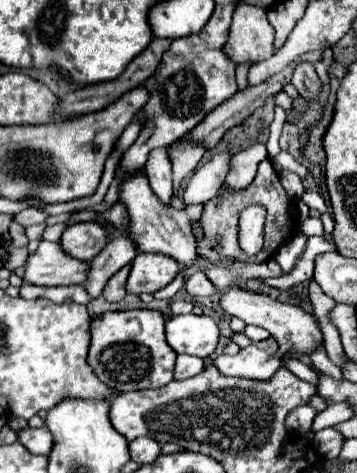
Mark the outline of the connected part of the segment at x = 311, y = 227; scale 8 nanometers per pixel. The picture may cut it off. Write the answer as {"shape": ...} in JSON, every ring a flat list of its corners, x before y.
{"shape":[[307,218,301,222,301,232,307,236,323,236,323,224,319,218]]}

